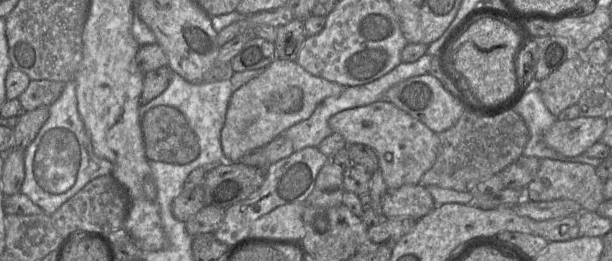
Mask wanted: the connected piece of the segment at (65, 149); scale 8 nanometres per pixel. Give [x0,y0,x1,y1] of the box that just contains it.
[20,82,112,215]

